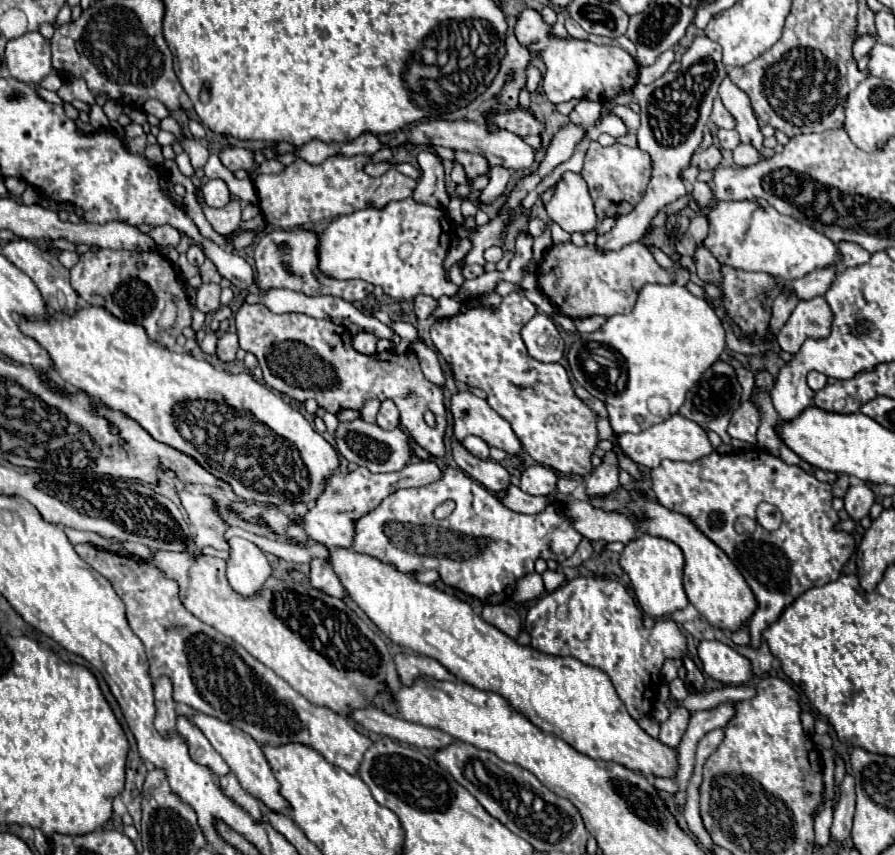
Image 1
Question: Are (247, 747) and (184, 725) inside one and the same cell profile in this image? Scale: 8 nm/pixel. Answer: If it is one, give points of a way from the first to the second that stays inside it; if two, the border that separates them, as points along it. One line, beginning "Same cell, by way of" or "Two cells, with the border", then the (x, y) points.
Two cells, with the border (190, 718), (193, 724), (205, 734), (211, 746), (223, 757), (223, 760), (225, 760), (230, 768), (230, 773)

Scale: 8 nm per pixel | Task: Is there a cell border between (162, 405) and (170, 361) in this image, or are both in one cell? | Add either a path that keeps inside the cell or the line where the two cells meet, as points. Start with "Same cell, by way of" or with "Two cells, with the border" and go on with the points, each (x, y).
Same cell, by way of (153, 383)

